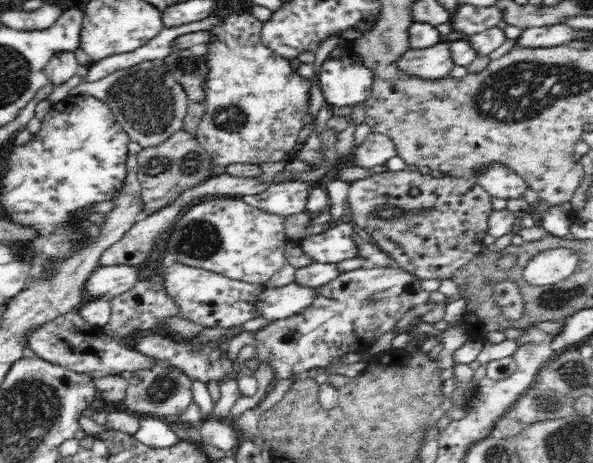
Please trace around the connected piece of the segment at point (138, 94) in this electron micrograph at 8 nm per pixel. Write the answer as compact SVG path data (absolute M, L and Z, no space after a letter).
M161 61L142 62L137 66L113 72L97 82L84 81L84 84L69 93L74 96L78 94L94 96L108 104L122 129L129 135L130 141L136 141L144 149L158 147L168 137L180 132L183 129L188 104L191 102Z

